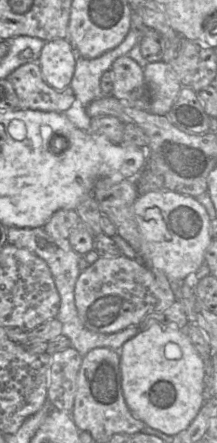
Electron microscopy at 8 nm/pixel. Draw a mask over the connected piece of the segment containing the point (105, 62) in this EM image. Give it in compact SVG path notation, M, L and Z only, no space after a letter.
M132 27L123 42L116 48L93 59L78 57L69 85L76 100L86 107L90 102L103 97L105 94L100 87L103 73L111 70L112 64L117 58L128 55L130 50L139 43L140 37L141 32Z

